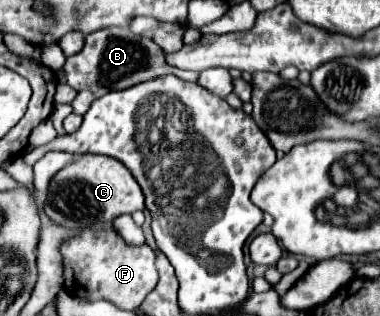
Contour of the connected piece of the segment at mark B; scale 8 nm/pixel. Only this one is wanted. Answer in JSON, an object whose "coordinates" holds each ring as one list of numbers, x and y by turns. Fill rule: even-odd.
{"coordinates":[[105,28,95,34,89,34,85,38,83,50,79,54,67,58,63,70,65,70,63,82,67,82,69,86,73,86,77,90,77,96,71,102,73,112,81,114,81,116,89,110,89,106,95,98,99,98,107,92,113,92,113,90,125,90,129,86,159,78,163,74,175,74,183,80,197,78,195,72,183,72,183,70,169,66,165,62,165,52,161,50,161,46,157,46,151,38,133,34,127,28]]}

